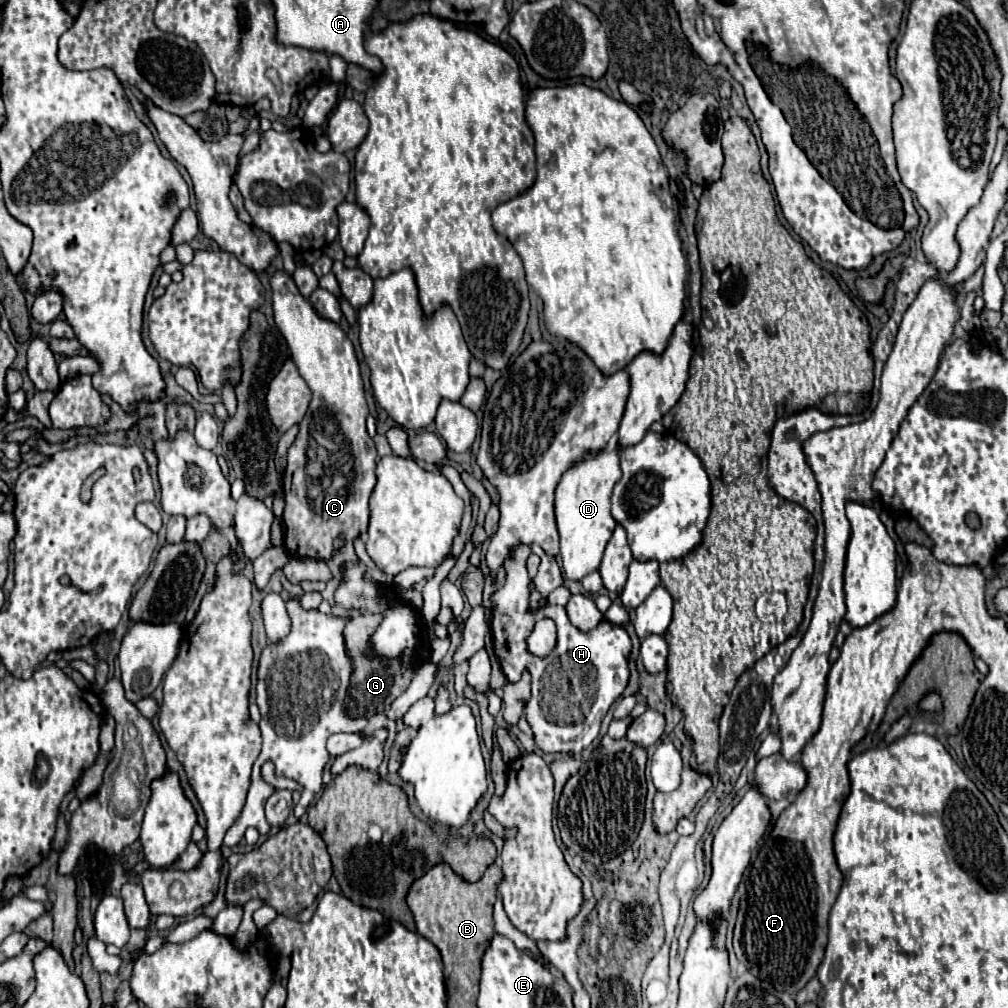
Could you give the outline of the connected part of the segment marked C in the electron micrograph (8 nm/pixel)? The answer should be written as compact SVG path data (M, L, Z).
M285 271L271 277L271 289L275 325L287 339L291 357L313 391L311 405L299 423L299 435L287 453L287 469L283 473L285 547L295 557L329 561L341 551L333 547L337 537L349 543L369 527L369 497L377 483L377 449L365 429L369 411L363 381L349 337L339 325L315 313Z

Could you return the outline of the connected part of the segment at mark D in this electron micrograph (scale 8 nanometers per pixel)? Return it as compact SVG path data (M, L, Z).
M617 445L615 449L601 449L597 453L585 453L581 461L577 461L573 467L569 467L565 471L565 475L561 477L557 491L555 491L555 517L557 517L557 529L559 529L559 537L561 537L561 559L563 559L563 575L567 579L583 579L587 573L595 571L601 563L603 551L607 541L613 535L615 529L615 519L609 511L611 507L611 491L617 483L617 479L621 479L621 467L619 467L619 451L621 447Z

